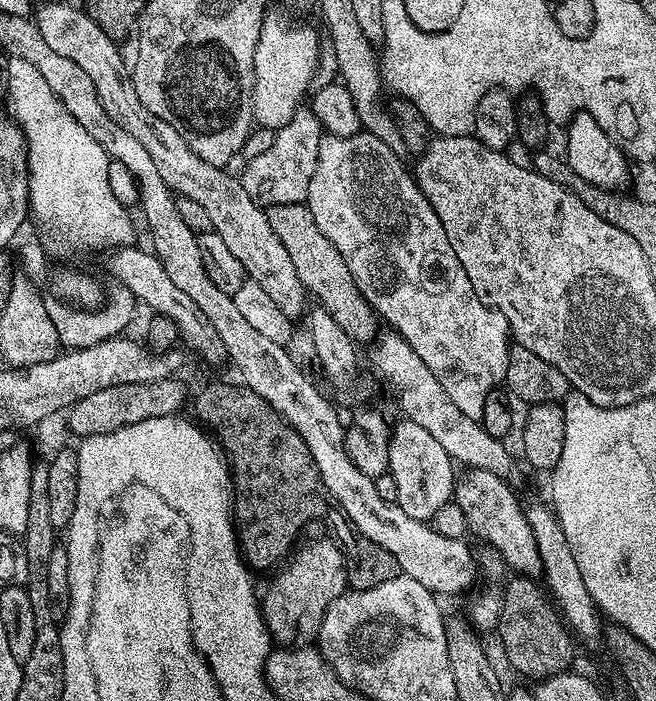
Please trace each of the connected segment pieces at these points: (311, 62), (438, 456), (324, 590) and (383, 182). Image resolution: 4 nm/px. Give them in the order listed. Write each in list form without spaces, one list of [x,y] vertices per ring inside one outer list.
[[[265,11],[258,46],[254,46],[252,87],[252,119],[269,130],[286,126],[300,111],[313,87],[312,75],[320,64],[319,34],[310,25],[291,20],[287,11],[272,11]]]
[[[404,418],[401,424],[391,429],[388,437],[388,473],[394,478],[398,490],[398,505],[403,512],[410,514],[410,518],[425,522],[435,521],[436,512],[442,510],[447,504],[453,503],[453,492],[457,479],[457,473],[452,473],[454,461],[442,450],[442,446],[427,430],[422,430],[418,422]]]
[[[316,540],[306,545],[300,553],[297,551],[279,569],[281,572],[273,580],[272,588],[267,590],[265,596],[263,593],[264,624],[268,627],[268,635],[281,649],[309,647],[319,637],[322,618],[326,618],[330,602],[334,602],[334,598],[348,588],[344,549],[339,543],[329,540]]]
[[[362,130],[350,138],[325,135],[318,146],[318,162],[314,178],[310,178],[307,206],[318,222],[318,230],[338,246],[338,254],[350,266],[358,290],[366,302],[395,330],[408,345],[430,366],[434,378],[446,390],[450,402],[466,414],[466,418],[482,418],[486,394],[505,383],[510,347],[510,329],[506,318],[496,308],[490,308],[474,294],[446,230],[434,214],[428,199],[416,185],[413,173],[404,169],[405,161],[368,131]]]

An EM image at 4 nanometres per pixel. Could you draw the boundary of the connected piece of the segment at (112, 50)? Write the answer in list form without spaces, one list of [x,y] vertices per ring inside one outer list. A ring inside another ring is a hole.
[[[44,4],[39,8],[40,5],[35,9],[34,19],[38,30],[42,30],[42,38],[46,38],[47,44],[62,54],[62,58],[78,62],[78,66],[90,74],[90,82],[94,82],[94,90],[98,90],[102,108],[106,114],[110,114],[110,118],[114,118],[114,122],[118,122],[118,126],[122,126],[122,130],[142,142],[150,158],[154,158],[154,166],[158,166],[162,182],[166,182],[177,197],[198,202],[198,206],[205,208],[212,231],[222,238],[222,242],[226,242],[234,258],[242,262],[245,277],[258,282],[258,286],[262,286],[262,290],[278,305],[278,310],[286,314],[286,318],[299,321],[299,316],[301,319],[306,312],[306,293],[294,270],[294,262],[290,262],[290,253],[286,251],[286,246],[282,246],[282,238],[278,238],[270,226],[267,211],[252,200],[250,194],[246,194],[239,178],[231,176],[224,168],[198,158],[198,154],[190,150],[186,138],[182,138],[174,126],[162,122],[158,114],[150,114],[150,110],[142,106],[142,98],[138,98],[134,90],[129,61],[124,61],[123,54],[116,49],[119,48],[117,41],[111,40],[83,7]]]

